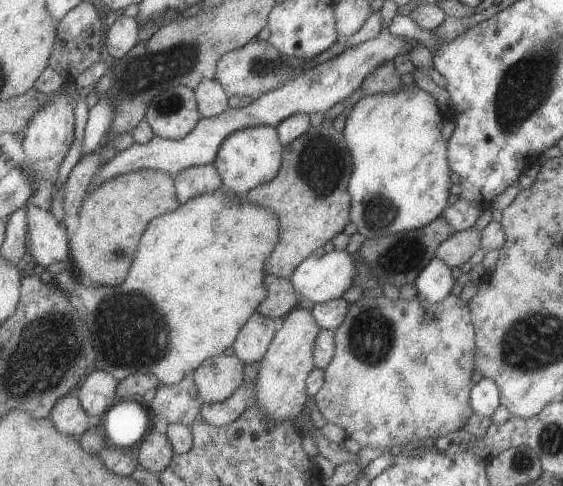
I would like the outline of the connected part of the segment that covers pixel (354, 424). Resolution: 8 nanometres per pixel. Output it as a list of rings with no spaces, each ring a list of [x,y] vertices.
[[[450,292],[437,303],[428,302],[421,296],[416,295],[411,299],[403,300],[397,298],[390,300],[387,297],[363,297],[359,301],[350,303],[345,319],[334,329],[334,352],[330,362],[325,366],[324,380],[317,393],[312,397],[314,399],[317,411],[324,417],[326,423],[337,425],[344,431],[345,439],[353,439],[356,443],[363,447],[370,445],[371,447],[386,447],[387,449],[401,445],[405,451],[412,451],[415,445],[427,439],[437,439],[439,436],[456,432],[463,429],[468,417],[473,413],[470,403],[470,389],[474,386],[471,381],[474,365],[474,325],[472,324],[472,315],[468,308],[468,302],[464,302],[458,295]]]

